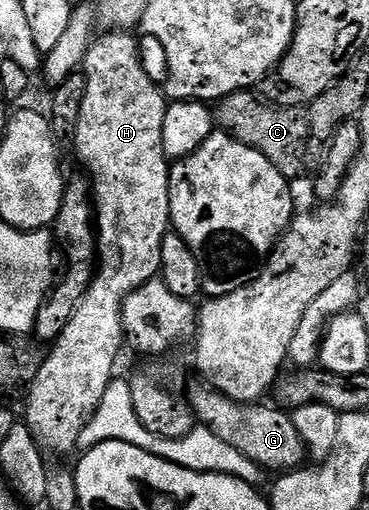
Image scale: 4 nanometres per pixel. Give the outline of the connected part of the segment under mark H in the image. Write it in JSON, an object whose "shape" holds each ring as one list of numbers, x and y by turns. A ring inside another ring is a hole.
{"shape":[[103,34,92,43,90,50,87,52,85,61,85,79,84,100,81,102,80,121,77,124,76,142,73,145,73,151,79,155,81,163,87,167,86,175,93,181,93,211,97,225,97,267,95,276,91,279,91,285,85,290,69,326,61,330,61,334,50,345,46,353,41,370,37,370,37,378,33,378,31,387,25,393,25,405,27,404,27,417,25,423,27,428,33,434,33,438,39,443,39,447,44,453,55,456,63,456,66,452,71,452,78,446,79,440,84,439,87,428,92,420,100,415,103,399,107,393,107,387,112,384,115,372,115,363,119,360,119,351,125,348,125,337,123,334,123,303,133,290,137,290,145,282,156,279,160,275,159,267,161,266,161,246,165,238,172,231,171,226,171,164,163,154,163,143,161,142,161,129,165,126,165,114,167,113,168,99,160,85,151,81,149,73,143,69,143,56,139,53,139,44,134,40,131,34]]}

